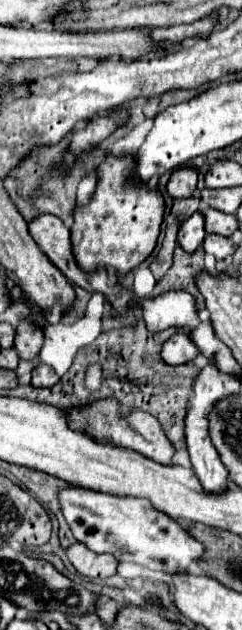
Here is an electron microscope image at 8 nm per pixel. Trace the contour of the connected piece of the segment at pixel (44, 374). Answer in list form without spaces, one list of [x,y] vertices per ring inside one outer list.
[[[38,364],[32,370],[32,386],[38,388],[46,388],[46,386],[54,386],[60,378],[56,376],[56,372],[52,372],[52,368],[48,368],[46,364]]]

